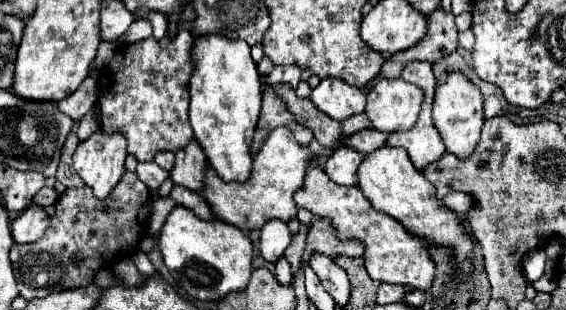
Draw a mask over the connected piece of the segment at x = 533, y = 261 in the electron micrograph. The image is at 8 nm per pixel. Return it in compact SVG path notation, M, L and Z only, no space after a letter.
M535 249L533 253L529 253L529 257L525 257L523 261L523 269L527 281L535 283L545 273L545 249Z

